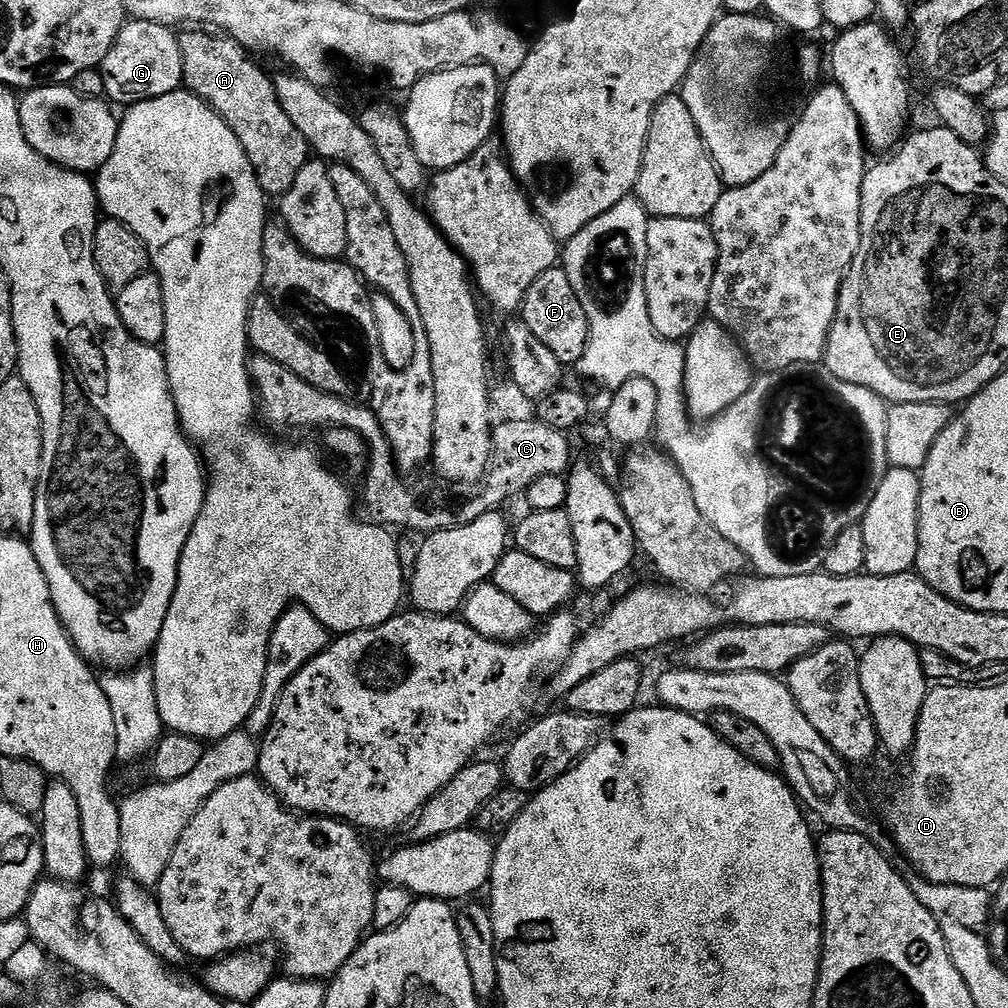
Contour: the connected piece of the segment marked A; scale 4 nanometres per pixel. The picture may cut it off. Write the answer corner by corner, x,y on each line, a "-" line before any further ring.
184,30
179,33
180,49
182,50
182,70
184,71
183,87
193,92
198,98
205,100
216,113
234,130
238,142
246,150
246,154
252,163
252,169
260,183
260,189
265,197
283,197
294,186
294,178
298,178
298,170
306,166
310,159
310,149
306,138
298,131
298,126
286,118
286,110
278,102
276,85
273,77
267,76
258,65
248,49
244,48
236,40
227,34
213,34
208,30

